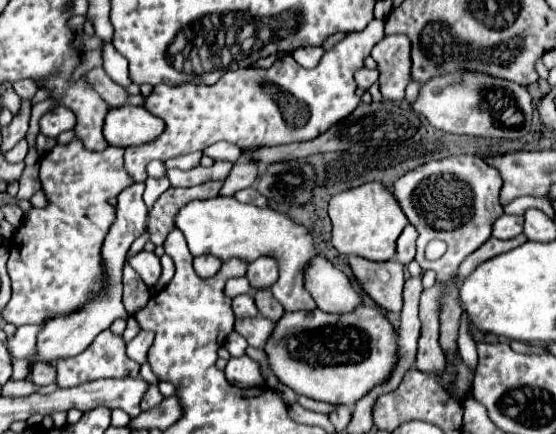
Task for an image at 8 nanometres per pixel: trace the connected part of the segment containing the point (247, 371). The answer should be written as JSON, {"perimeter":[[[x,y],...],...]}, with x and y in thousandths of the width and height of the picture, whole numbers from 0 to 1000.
{"perimeter":[[[448,820],[415,825],[405,848],[405,866],[415,885],[423,885],[430,894],[455,894],[455,889],[469,889],[469,880],[473,880],[466,839],[455,834]]]}

